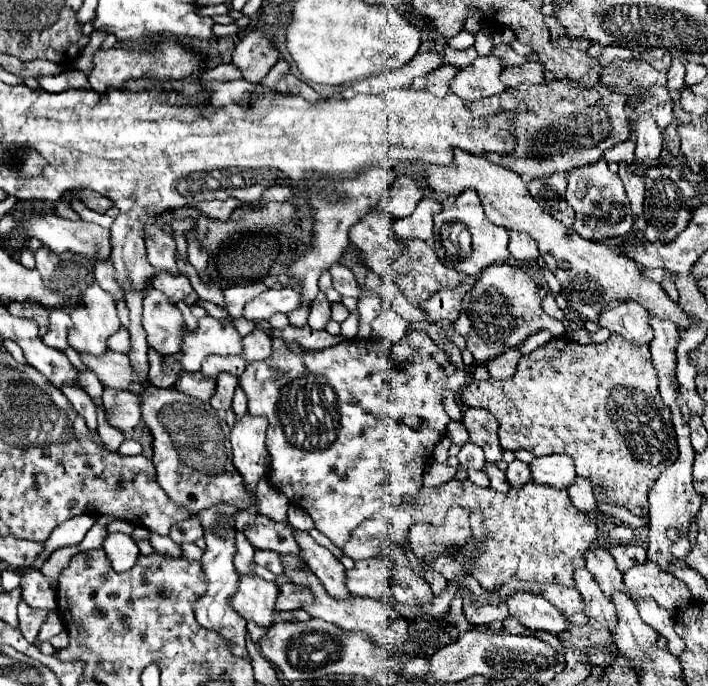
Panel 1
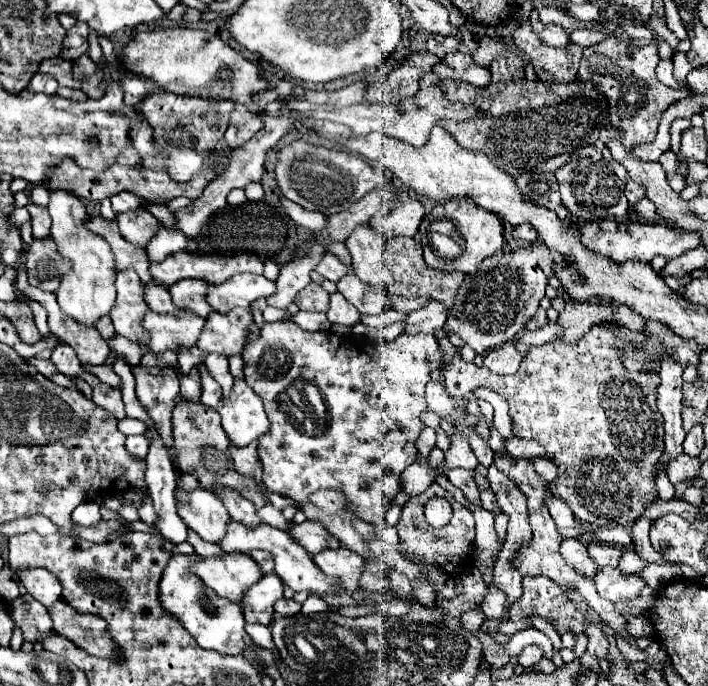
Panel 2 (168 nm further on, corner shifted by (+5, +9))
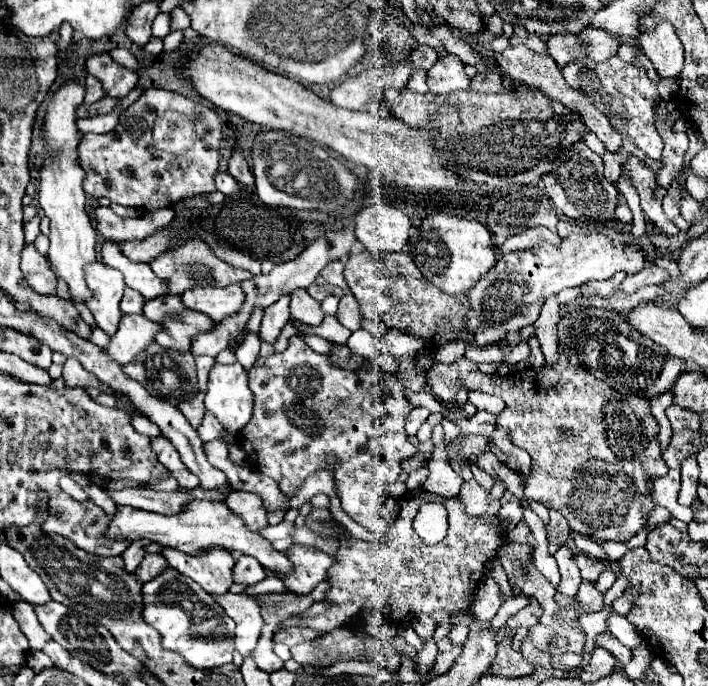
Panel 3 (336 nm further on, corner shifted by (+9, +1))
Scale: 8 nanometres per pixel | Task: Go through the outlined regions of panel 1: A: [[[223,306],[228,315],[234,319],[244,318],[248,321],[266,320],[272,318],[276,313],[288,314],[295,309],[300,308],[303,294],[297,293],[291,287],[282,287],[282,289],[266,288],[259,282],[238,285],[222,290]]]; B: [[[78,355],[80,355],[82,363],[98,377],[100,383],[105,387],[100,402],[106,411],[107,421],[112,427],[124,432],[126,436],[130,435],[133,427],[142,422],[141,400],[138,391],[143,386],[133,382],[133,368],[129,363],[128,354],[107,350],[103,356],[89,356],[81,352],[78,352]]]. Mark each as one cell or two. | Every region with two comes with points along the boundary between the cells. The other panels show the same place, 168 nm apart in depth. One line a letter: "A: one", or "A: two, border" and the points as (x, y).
A: two, border (267, 288), (243, 305), (242, 317)
B: two, border (105, 388), (127, 389), (137, 393)

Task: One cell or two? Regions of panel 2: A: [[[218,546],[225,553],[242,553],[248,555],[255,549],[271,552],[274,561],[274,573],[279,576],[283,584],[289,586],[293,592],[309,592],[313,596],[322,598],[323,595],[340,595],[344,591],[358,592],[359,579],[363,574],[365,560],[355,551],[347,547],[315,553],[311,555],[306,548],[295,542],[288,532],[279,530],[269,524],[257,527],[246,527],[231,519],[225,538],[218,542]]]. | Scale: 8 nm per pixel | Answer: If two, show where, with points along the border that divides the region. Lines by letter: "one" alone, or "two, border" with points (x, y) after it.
A: two, border (312, 555), (312, 560), (328, 575), (337, 578), (346, 590)

